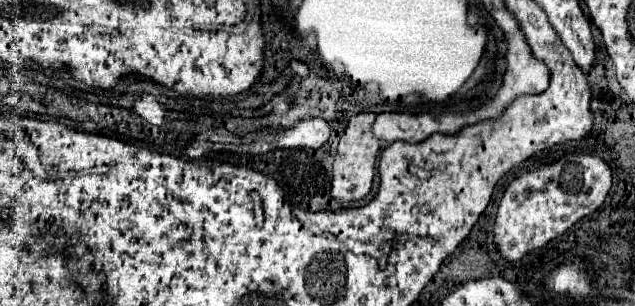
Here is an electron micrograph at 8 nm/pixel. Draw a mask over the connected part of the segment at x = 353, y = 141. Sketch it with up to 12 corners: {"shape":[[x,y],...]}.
{"shape":[[361,112],[339,140],[331,196],[369,194],[381,142],[373,112]]}

